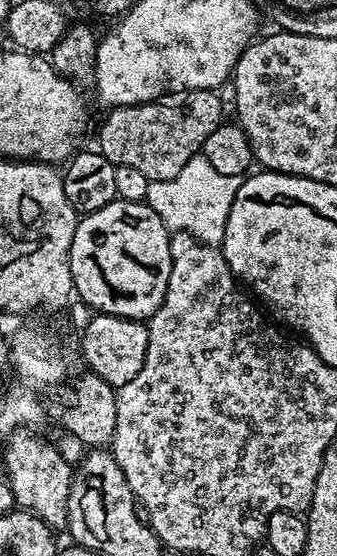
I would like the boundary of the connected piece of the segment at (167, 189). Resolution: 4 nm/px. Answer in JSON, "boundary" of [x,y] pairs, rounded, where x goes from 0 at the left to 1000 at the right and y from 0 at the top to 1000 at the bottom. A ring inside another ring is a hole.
{"boundary":[[[591,277],[564,286],[558,299],[546,299],[522,320],[445,326],[430,365],[463,378],[463,385],[475,385],[496,410],[570,421],[599,439],[647,442],[665,428],[677,378],[688,378],[688,356],[700,356],[712,324],[703,315],[694,318],[656,309],[635,291]]]}

